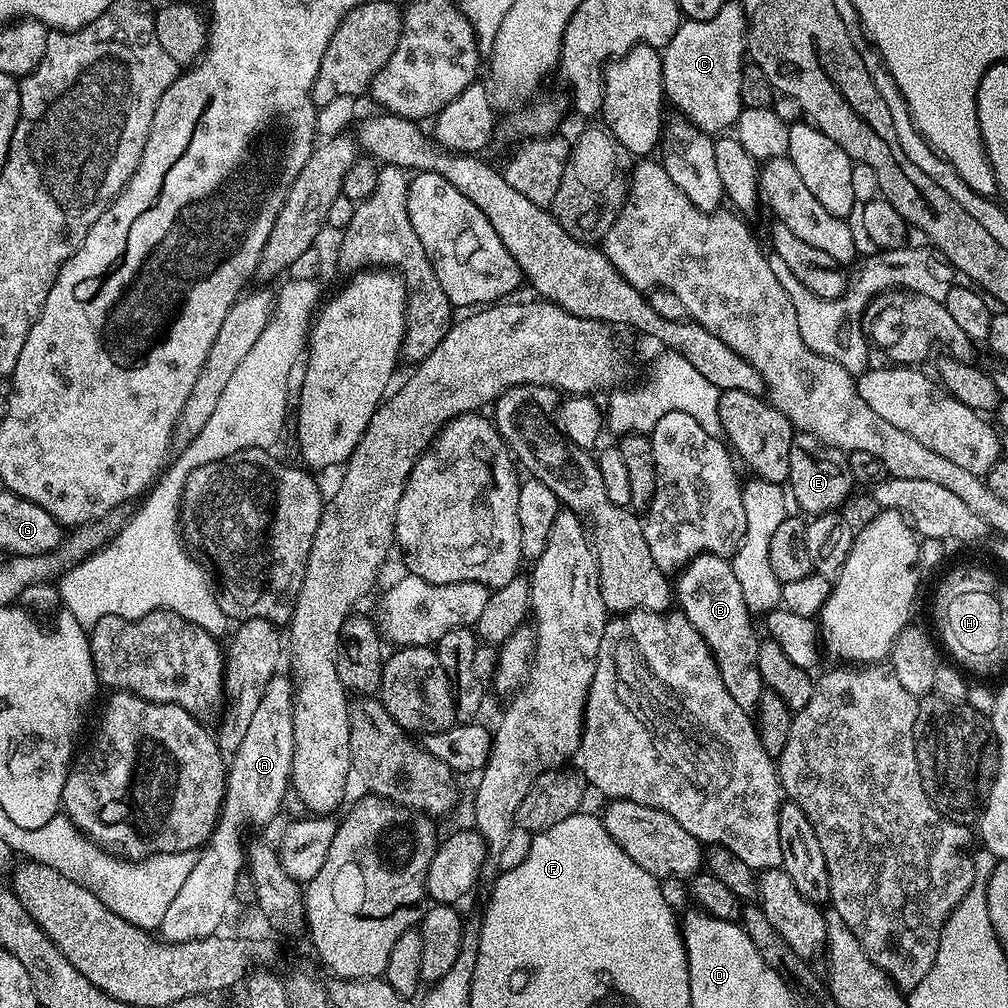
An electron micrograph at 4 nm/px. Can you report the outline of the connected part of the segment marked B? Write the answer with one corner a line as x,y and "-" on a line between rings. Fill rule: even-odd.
701,552
679,569
676,578
674,600
679,611
684,613
712,651
718,674
731,697
746,713
755,713
760,695
766,691
756,665
760,640
752,630
754,618
748,611
746,598
742,596
742,589
734,576
731,563
713,552

